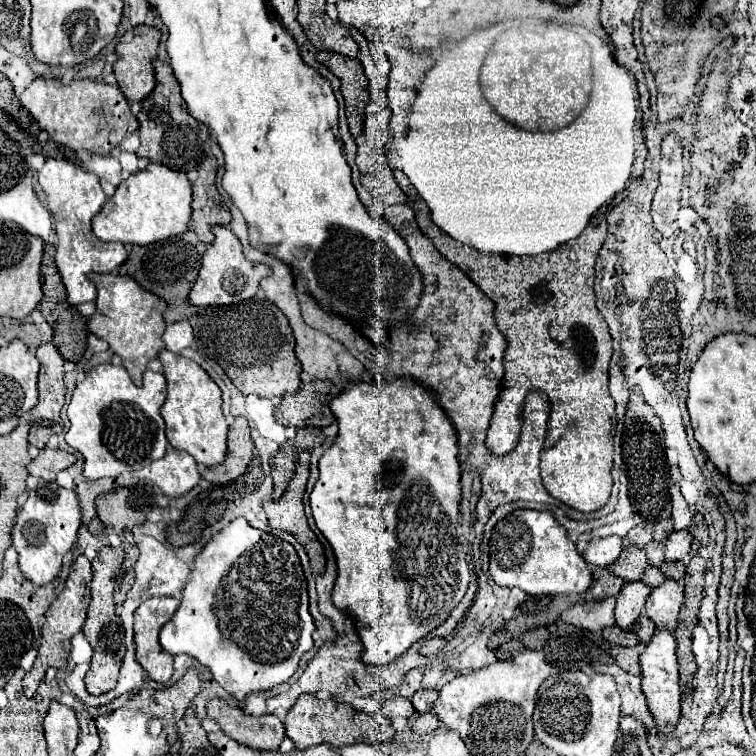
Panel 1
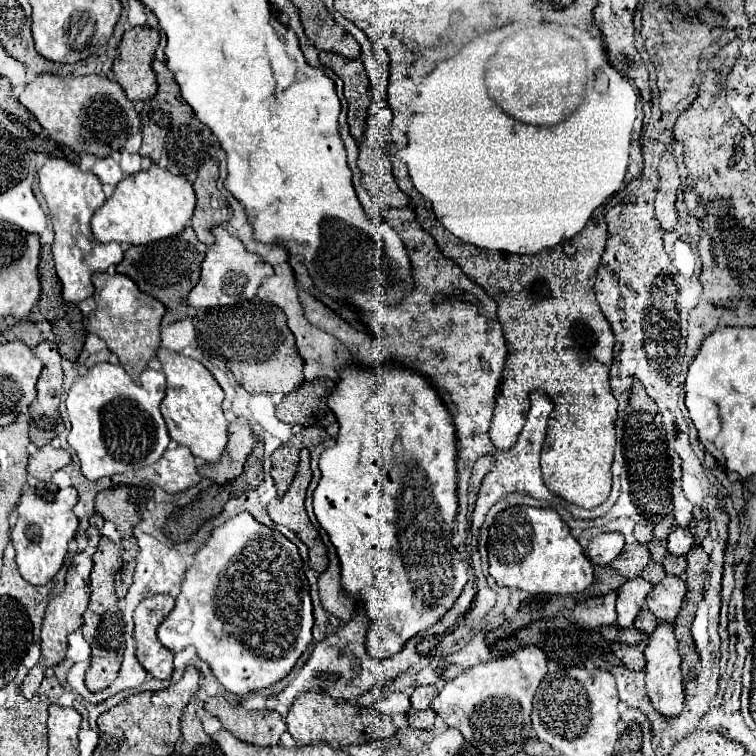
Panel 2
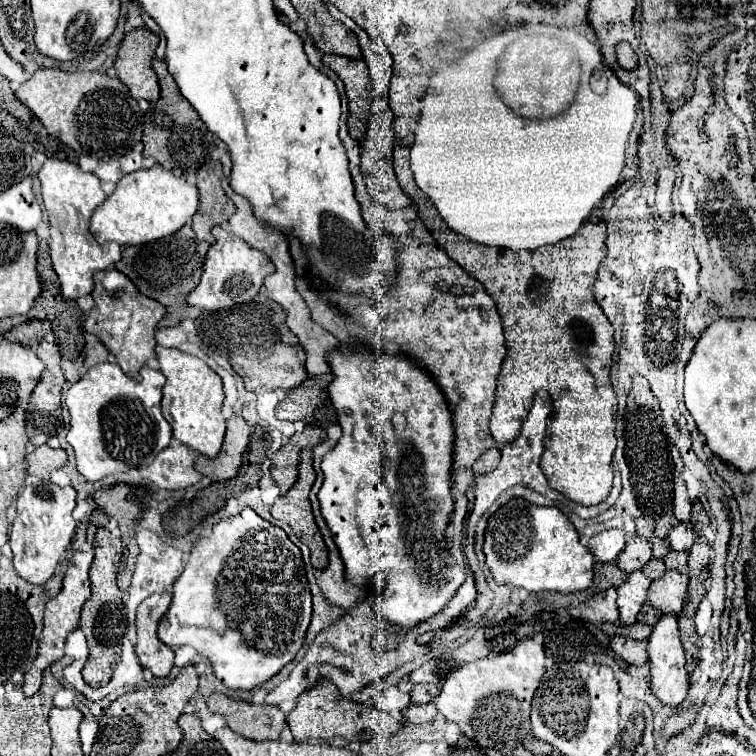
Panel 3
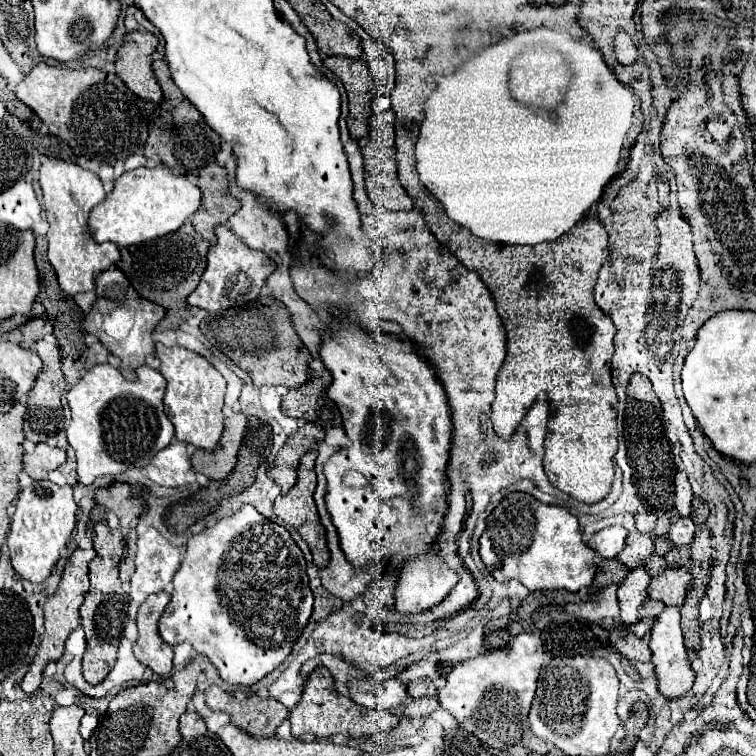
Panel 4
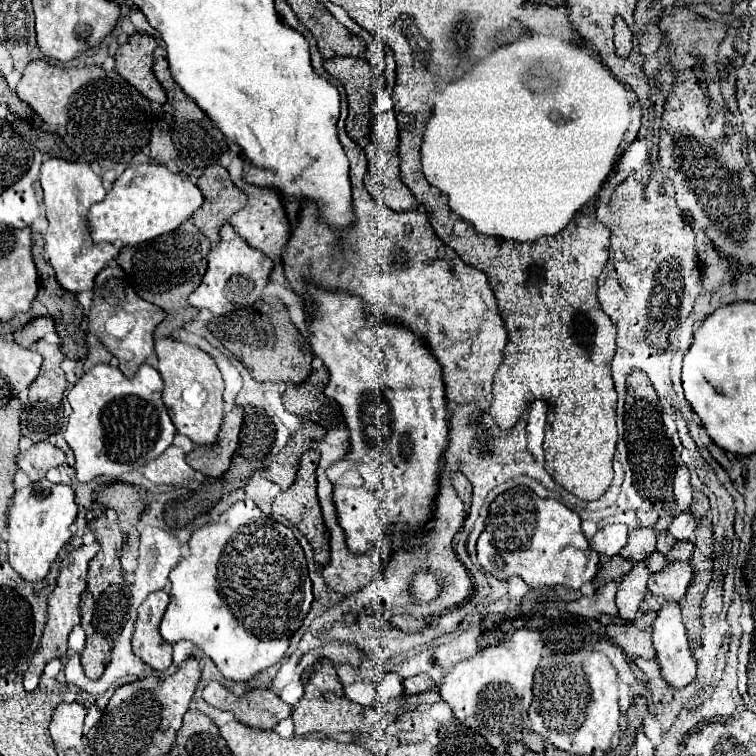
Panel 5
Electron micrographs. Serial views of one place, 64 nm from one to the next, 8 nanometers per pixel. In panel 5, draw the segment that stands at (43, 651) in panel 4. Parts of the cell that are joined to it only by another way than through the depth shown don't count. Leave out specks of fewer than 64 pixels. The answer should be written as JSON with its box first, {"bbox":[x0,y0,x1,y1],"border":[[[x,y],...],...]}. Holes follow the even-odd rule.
{"bbox":[24,542,100,692],"border":[[[94,542],[92,546],[80,546],[76,550],[72,550],[60,566],[60,576],[58,576],[58,584],[54,588],[54,592],[48,596],[48,620],[44,626],[44,634],[40,640],[40,646],[24,674],[24,690],[32,692],[38,686],[40,674],[46,666],[46,662],[50,662],[52,658],[62,658],[66,654],[66,642],[68,642],[68,634],[72,632],[72,628],[76,624],[80,624],[80,596],[86,588],[86,572],[88,572],[88,562],[96,556],[96,552],[100,550],[98,542]]]}

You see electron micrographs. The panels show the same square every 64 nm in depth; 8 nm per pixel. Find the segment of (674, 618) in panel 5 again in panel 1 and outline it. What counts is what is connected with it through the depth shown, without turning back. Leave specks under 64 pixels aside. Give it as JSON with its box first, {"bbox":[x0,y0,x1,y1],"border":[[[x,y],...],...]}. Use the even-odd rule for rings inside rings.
{"bbox":[640,630,680,734],"border":[[[658,630],[648,642],[646,650],[640,654],[640,674],[642,674],[642,692],[646,696],[648,710],[656,722],[660,734],[674,732],[680,720],[680,686],[678,686],[678,658],[676,658],[676,640],[670,632]]]}

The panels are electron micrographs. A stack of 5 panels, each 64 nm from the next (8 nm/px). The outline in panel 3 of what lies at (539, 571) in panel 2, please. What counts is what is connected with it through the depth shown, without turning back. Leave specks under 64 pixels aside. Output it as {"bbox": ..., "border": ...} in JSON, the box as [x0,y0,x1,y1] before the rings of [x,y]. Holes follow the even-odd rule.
{"bbox":[484,498,594,594],"border":[[[520,498],[504,504],[488,520],[484,554],[486,554],[486,564],[498,584],[512,584],[518,588],[526,588],[528,592],[550,590],[550,592],[562,592],[562,594],[572,594],[592,586],[594,556],[586,550],[586,546],[580,544],[578,534],[574,526],[570,524],[570,520],[554,506],[534,506]]]}

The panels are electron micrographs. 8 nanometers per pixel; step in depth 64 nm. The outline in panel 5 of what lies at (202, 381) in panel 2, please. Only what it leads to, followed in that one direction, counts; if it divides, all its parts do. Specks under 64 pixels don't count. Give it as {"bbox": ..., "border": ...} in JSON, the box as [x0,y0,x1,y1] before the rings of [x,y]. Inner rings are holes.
{"bbox":[156,338,224,446],"border":[[[172,338],[156,340],[156,356],[160,360],[158,372],[164,378],[162,400],[168,408],[168,414],[178,434],[188,436],[194,444],[200,444],[200,446],[216,442],[216,436],[220,432],[222,418],[224,418],[224,406],[222,406],[224,380],[212,356],[202,352],[196,346],[190,346]]]}

